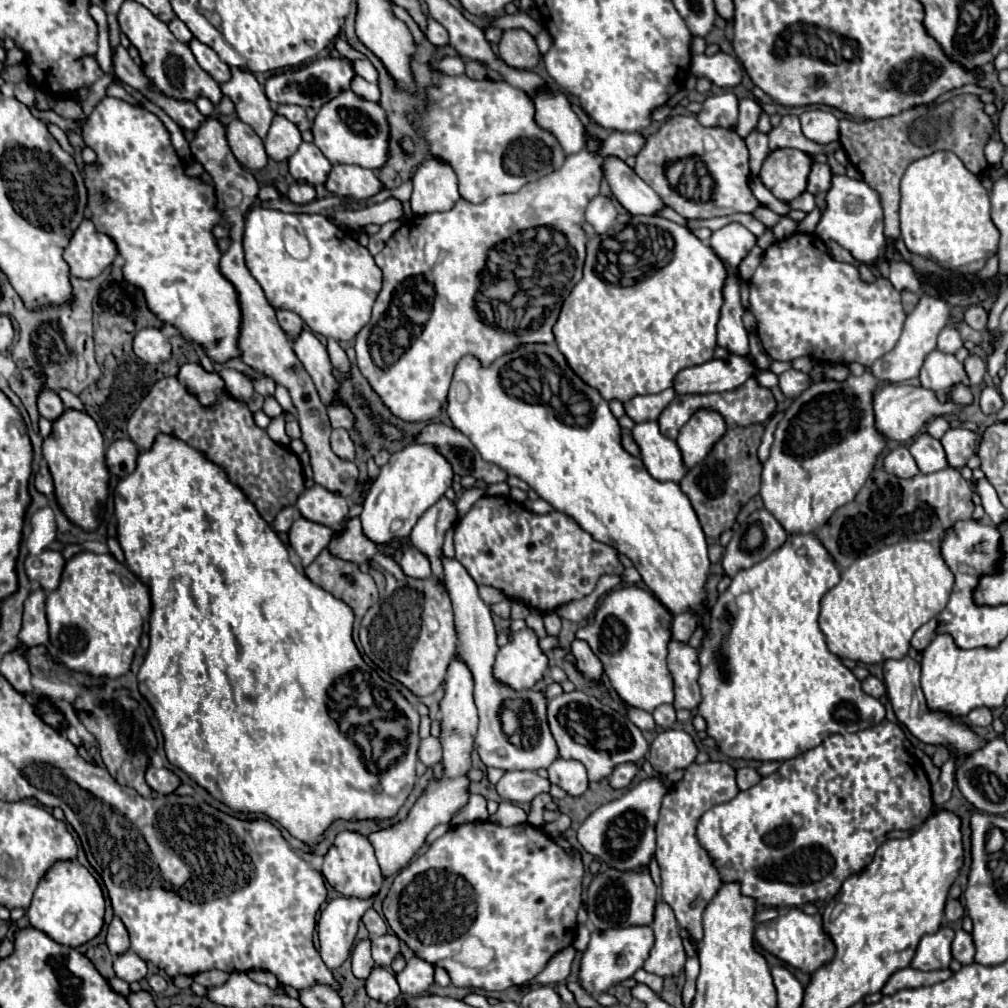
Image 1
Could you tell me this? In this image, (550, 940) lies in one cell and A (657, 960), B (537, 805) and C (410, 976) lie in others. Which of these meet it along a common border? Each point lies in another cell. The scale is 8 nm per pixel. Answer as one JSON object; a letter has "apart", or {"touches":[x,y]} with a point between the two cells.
{"A":"apart","B":{"touches":[534,825]},"C":{"touches":[425,960]}}

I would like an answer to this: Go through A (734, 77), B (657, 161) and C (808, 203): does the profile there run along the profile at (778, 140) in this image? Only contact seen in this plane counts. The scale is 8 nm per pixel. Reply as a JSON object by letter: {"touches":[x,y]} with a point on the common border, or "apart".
{"A":"apart","B":"apart","C":"apart"}

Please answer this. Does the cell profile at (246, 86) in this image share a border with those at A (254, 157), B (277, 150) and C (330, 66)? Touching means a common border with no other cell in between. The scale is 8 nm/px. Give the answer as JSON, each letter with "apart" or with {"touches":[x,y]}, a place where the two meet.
{"A":{"touches":[250,126]},"B":{"touches":[269,127]},"C":{"touches":[265,94]}}

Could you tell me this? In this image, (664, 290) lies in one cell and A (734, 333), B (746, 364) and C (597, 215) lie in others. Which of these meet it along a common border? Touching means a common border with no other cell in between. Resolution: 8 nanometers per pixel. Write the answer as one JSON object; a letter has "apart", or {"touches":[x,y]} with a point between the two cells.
{"A":{"touches":[722,303]},"B":{"touches":[690,367]},"C":{"touches":[605,232]}}

